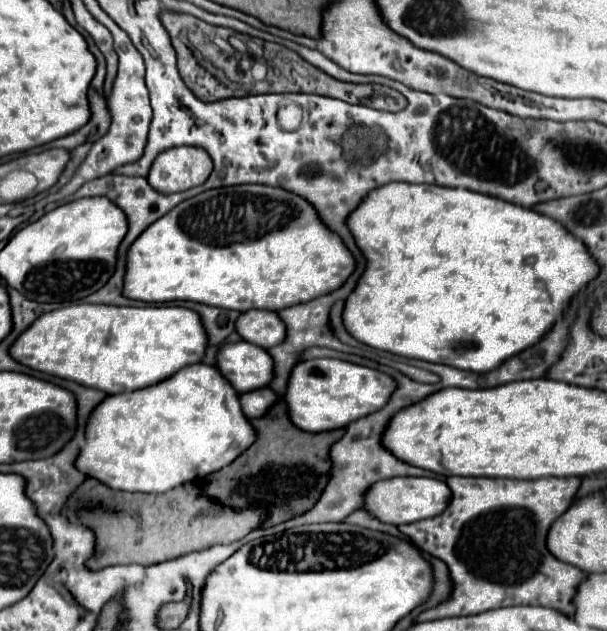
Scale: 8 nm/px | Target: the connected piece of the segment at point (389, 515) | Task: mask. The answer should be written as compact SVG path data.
M389 478L387 482L375 482L371 490L367 490L367 506L363 506L365 512L369 512L373 518L385 524L411 524L417 520L433 518L441 514L451 498L451 490L445 482L435 478Z

